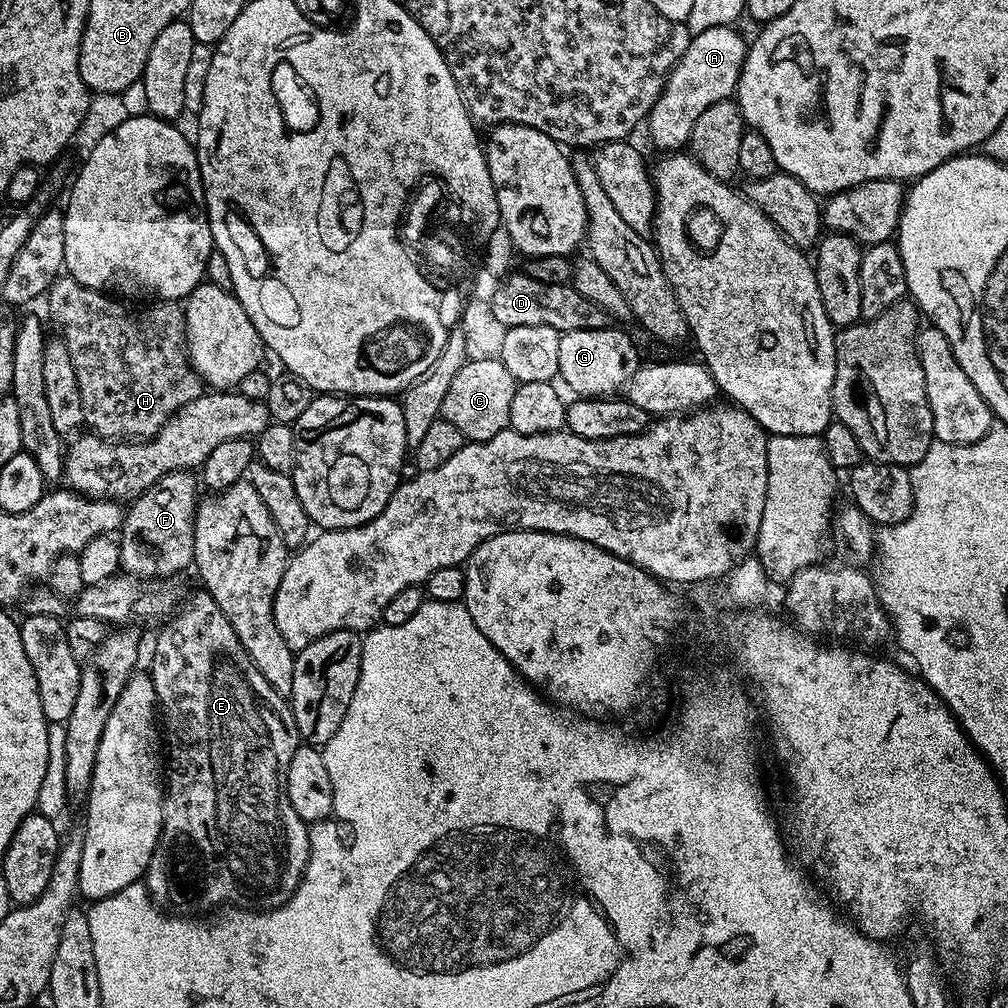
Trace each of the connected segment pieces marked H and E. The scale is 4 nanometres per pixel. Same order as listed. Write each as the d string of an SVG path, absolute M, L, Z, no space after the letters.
M61 274L46 293L48 312L60 327L59 335L70 350L70 362L78 376L78 394L82 398L85 425L105 440L141 441L156 436L164 424L182 406L194 402L206 385L188 361L188 343L184 337L184 309L176 302L152 302L149 308L127 308L125 301L103 291L82 286L67 274Z
M197 590L193 596L188 596L185 600L183 597L174 615L161 628L164 629L157 634L156 649L152 652L150 675L154 682L158 708L162 713L162 740L166 745L166 783L162 806L162 830L154 854L150 858L148 871L142 877L148 895L153 904L172 914L208 914L219 909L221 905L239 906L249 910L280 908L292 897L294 890L303 880L310 850L309 825L302 818L298 818L298 814L294 814L294 806L290 806L290 798L286 794L286 770L298 746L296 723L289 701L281 692L274 690L274 686L270 686L266 678L262 678L258 666L254 666L242 642L238 642L234 626L230 626L226 614L222 614L218 602L214 602L209 592Z

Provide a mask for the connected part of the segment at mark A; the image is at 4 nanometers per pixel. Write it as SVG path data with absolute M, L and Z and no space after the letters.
M714 26L710 30L695 33L679 62L669 72L664 81L664 89L654 102L652 112L648 115L646 129L660 150L680 150L692 139L694 122L714 102L729 99L738 86L738 78L742 74L744 59L748 53L746 40L736 33L732 26Z

